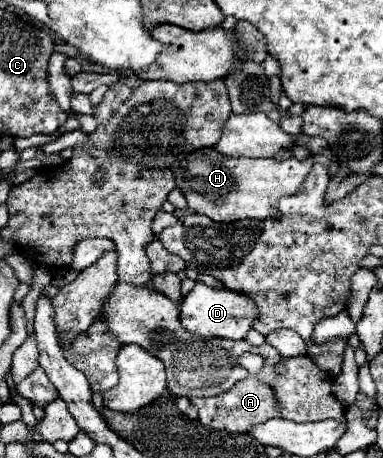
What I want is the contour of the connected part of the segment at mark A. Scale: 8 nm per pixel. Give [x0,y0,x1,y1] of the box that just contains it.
[191,376,281,434]

